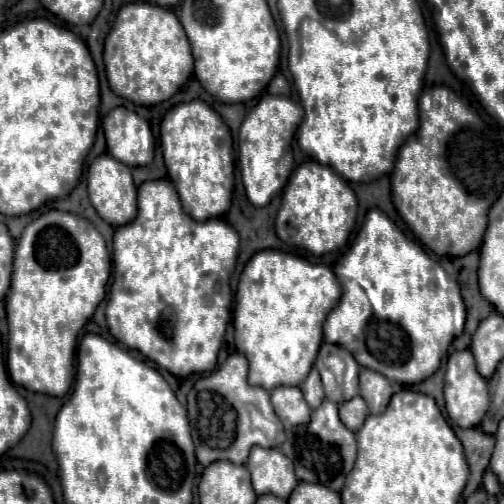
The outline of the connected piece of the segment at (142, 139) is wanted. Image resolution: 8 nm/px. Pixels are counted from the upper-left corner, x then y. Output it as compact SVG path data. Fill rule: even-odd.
M124 106L114 108L104 120L106 148L126 166L146 166L154 158L154 136L144 118Z

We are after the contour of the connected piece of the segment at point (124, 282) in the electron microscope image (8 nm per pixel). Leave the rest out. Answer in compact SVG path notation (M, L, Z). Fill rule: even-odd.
M168 178L144 182L138 188L136 220L116 228L114 232L114 280L106 306L110 334L124 346L142 352L146 358L178 378L214 370L230 320L232 292L228 278L236 264L238 244L238 234L228 222L218 218L208 222L192 220L182 210L176 188Z

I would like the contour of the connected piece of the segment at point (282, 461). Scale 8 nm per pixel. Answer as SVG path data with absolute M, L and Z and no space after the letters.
M254 446L246 462L246 468L252 474L252 486L258 496L274 494L286 500L298 484L292 460L284 456L278 448Z

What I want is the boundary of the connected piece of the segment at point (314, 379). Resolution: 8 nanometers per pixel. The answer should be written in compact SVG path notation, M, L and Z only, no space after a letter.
M316 368L310 370L308 378L300 384L300 390L304 394L304 400L308 402L310 408L318 408L324 400L324 388L322 388L322 382L320 382L320 374Z

